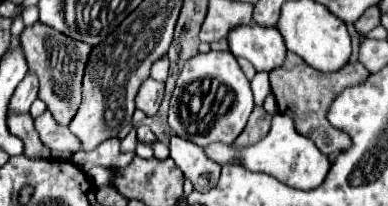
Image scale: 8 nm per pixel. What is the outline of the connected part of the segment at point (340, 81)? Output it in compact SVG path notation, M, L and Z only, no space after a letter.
M288 51L282 67L270 71L270 87L272 87L272 93L276 95L280 113L290 115L296 121L298 133L312 139L324 155L330 155L330 153L338 153L338 151L344 151L346 147L350 147L350 137L344 131L340 131L328 123L326 111L328 111L330 103L334 101L334 97L344 87L362 83L362 81L366 81L366 77L368 77L368 71L360 63L346 63L346 67L342 67L342 71L322 73L322 71L314 71L310 65L306 65L302 59L298 59L298 55Z

